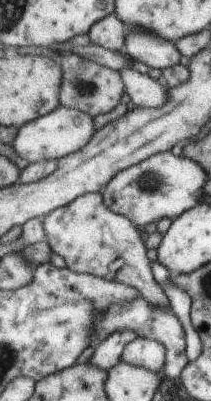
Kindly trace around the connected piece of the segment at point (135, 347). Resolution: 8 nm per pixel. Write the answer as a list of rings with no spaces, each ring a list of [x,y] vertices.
[[[140,337],[124,347],[120,360],[155,370],[158,373],[163,371],[166,355],[167,350],[162,343],[154,341],[154,339]]]

